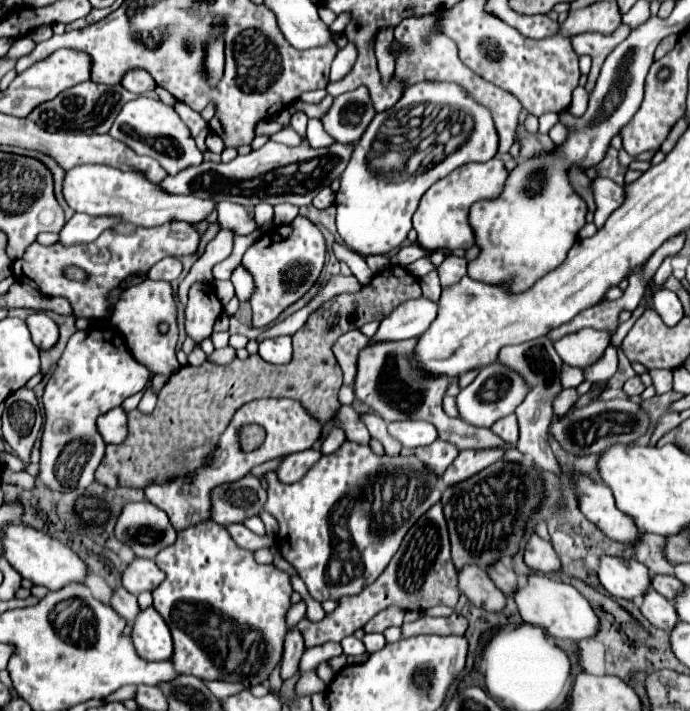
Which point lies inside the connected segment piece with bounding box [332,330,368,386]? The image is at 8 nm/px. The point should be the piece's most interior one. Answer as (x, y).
(346, 349)

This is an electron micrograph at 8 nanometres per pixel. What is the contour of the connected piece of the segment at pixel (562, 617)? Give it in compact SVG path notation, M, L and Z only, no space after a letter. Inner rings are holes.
M530 574L526 586L518 586L514 592L514 602L518 606L518 612L526 624L534 624L544 628L550 636L556 638L568 638L568 640L582 640L592 638L596 634L596 614L592 612L592 606L584 596L566 582L554 582L552 578L544 574Z

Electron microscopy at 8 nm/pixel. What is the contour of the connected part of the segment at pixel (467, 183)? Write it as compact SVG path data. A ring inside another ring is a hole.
M492 158L484 164L464 164L464 168L458 168L452 172L452 176L446 176L444 180L436 182L420 202L420 208L414 214L414 230L418 232L418 244L426 250L438 250L438 248L464 248L468 250L474 246L472 240L472 228L468 224L468 208L484 198L494 198L502 192L504 180L508 172L504 168L504 162L500 158Z

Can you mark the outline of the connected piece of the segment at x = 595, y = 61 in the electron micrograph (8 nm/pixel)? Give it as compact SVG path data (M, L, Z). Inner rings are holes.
M620 24L616 32L612 34L578 34L572 38L572 46L574 46L574 52L578 56L584 56L588 54L592 59L592 66L588 74L588 84L586 84L586 90L590 92L593 90L597 78L599 76L602 64L606 60L606 56L630 34L630 26L626 24Z

